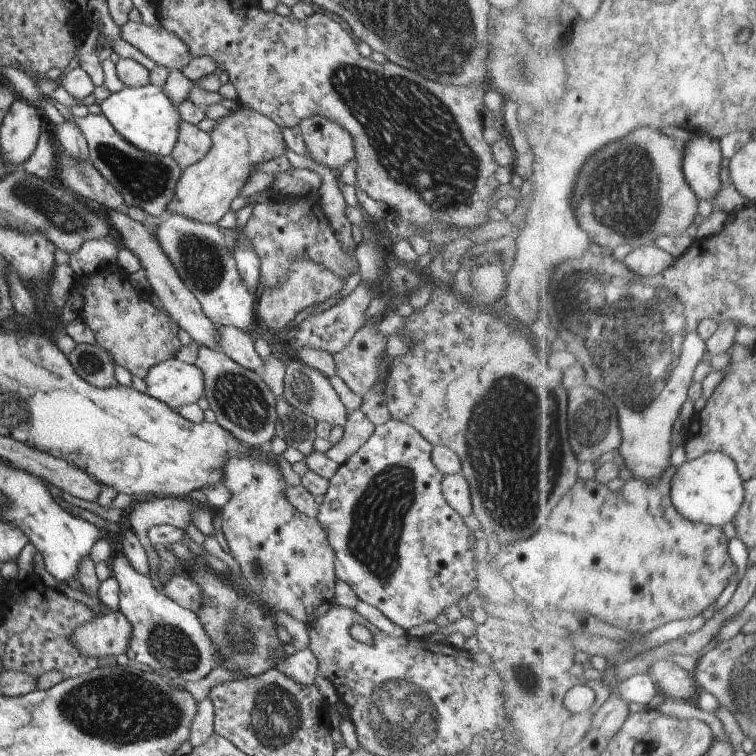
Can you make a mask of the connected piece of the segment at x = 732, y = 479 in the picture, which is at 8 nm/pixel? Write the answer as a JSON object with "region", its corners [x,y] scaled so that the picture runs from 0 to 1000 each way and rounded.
{"region":[[[938,598],[930,604],[906,610],[893,624],[888,638],[888,656],[893,672],[906,685],[940,696],[966,694],[983,669],[985,636],[978,627],[975,611],[954,598]]]}

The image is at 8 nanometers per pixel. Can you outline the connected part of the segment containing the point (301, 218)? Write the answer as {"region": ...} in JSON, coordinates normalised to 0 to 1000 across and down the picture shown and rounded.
{"region":[[[419,255],[392,263],[369,262],[358,270],[337,269],[319,310],[343,341],[341,384],[372,378],[385,347],[393,341],[409,341],[415,349],[433,354],[444,368],[459,369],[474,357],[468,333],[456,333],[438,307],[422,275]]]}

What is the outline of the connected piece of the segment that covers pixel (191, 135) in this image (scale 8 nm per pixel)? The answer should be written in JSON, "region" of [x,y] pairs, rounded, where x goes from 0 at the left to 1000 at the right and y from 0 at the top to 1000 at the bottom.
{"region":[[[237,161],[234,169],[234,188],[229,193],[226,210],[242,225],[269,210],[276,198],[279,185],[271,175],[266,175],[259,165]]]}

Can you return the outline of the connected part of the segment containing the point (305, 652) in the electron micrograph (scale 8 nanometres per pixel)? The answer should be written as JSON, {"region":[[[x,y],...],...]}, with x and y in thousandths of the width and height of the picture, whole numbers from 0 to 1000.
{"region":[[[402,854],[380,868],[374,876],[369,876],[370,881],[365,886],[396,905],[411,905],[415,902],[419,878],[414,862]]]}

